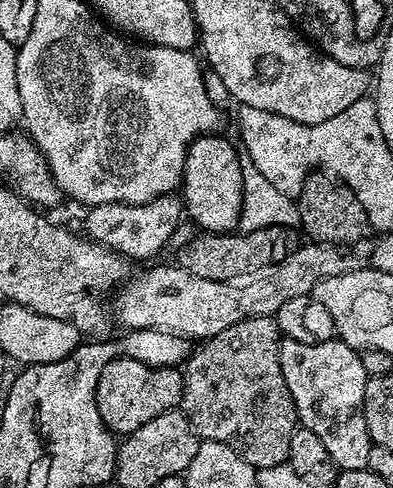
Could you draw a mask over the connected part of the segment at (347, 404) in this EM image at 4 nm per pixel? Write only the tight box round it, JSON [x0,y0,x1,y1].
[279,337,373,471]

